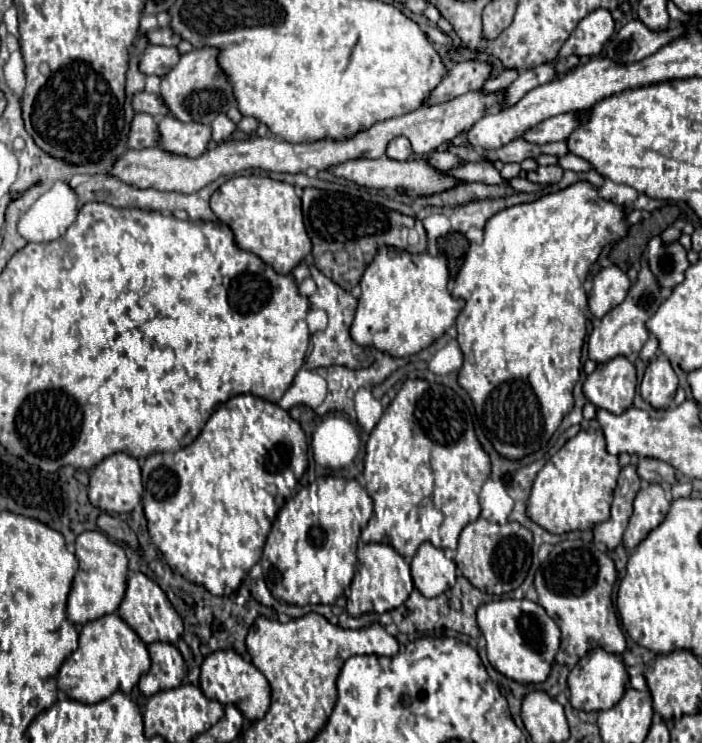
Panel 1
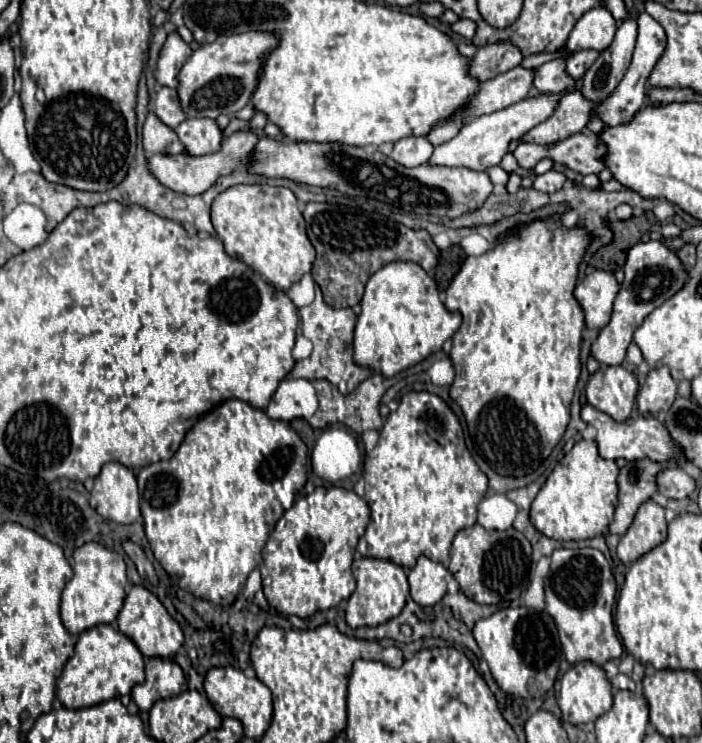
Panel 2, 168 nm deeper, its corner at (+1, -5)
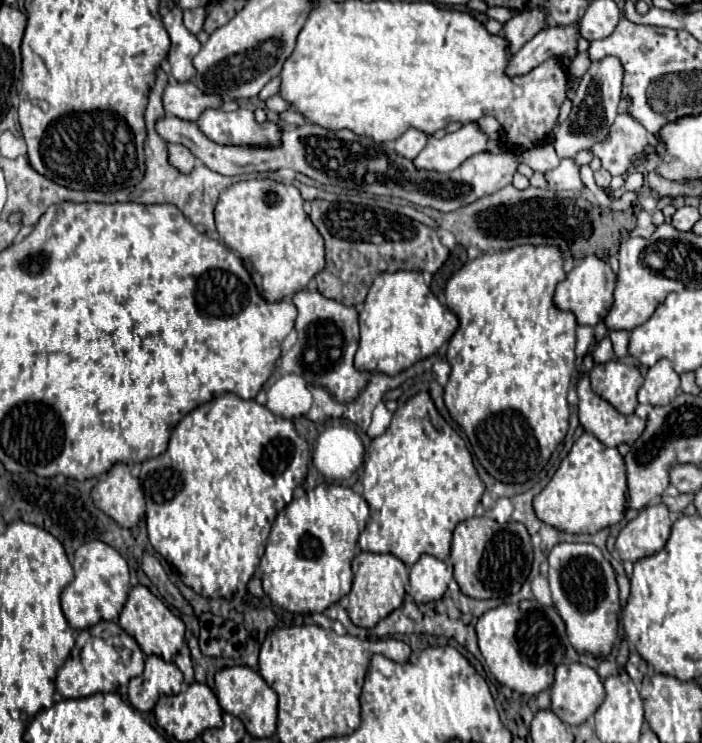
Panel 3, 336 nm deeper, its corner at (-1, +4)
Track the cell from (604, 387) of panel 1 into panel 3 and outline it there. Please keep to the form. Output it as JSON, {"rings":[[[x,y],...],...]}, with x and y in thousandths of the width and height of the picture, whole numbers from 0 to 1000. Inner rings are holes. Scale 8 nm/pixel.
{"rings":[[[869,485],[863,490],[849,490],[840,498],[843,525],[869,541],[883,557],[903,557],[909,538],[906,528],[915,520],[915,506],[906,493]]]}

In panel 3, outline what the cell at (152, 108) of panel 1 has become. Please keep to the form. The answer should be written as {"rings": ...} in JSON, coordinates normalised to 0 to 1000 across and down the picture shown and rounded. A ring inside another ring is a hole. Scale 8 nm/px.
{"rings":[[[242,108],[242,113],[234,121],[236,153],[251,156],[256,162],[279,164],[291,148],[313,145],[313,143],[316,143],[316,129],[293,127],[274,110]]]}

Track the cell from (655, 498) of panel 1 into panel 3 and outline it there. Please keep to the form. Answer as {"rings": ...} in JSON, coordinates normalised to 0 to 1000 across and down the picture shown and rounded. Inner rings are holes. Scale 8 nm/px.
{"rings":[[[946,678],[915,684],[912,692],[897,700],[877,724],[877,740],[883,746],[883,754],[909,756],[943,740],[957,711],[952,692],[954,689]]]}

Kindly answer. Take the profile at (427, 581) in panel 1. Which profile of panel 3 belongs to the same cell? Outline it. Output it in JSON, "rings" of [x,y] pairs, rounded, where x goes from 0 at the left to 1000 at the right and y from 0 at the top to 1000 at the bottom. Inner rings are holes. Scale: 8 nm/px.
{"rings":[[[601,746],[598,754],[584,764],[584,802],[593,810],[618,810],[627,808],[644,781],[644,764],[613,748]]]}

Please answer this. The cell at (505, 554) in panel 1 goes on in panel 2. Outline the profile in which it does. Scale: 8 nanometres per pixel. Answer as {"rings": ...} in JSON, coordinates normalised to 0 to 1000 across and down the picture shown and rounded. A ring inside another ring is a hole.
{"rings":[[[687,707],[658,712],[644,731],[641,769],[655,785],[661,801],[678,812],[712,812],[732,809],[752,787],[752,771],[758,758],[758,734],[735,712],[695,715]]]}

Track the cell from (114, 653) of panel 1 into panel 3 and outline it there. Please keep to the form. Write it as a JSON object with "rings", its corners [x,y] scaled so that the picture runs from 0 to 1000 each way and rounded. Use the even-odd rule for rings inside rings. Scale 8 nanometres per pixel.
{"rings":[[[140,837],[137,843],[123,845],[111,853],[105,875],[100,878],[94,894],[83,902],[80,929],[91,939],[120,939],[120,937],[137,934],[137,931],[165,931],[171,923],[179,923],[185,913],[199,910],[202,902],[205,902],[205,880],[199,875],[199,869],[194,867],[194,861],[188,856],[182,856],[165,837]]]}

